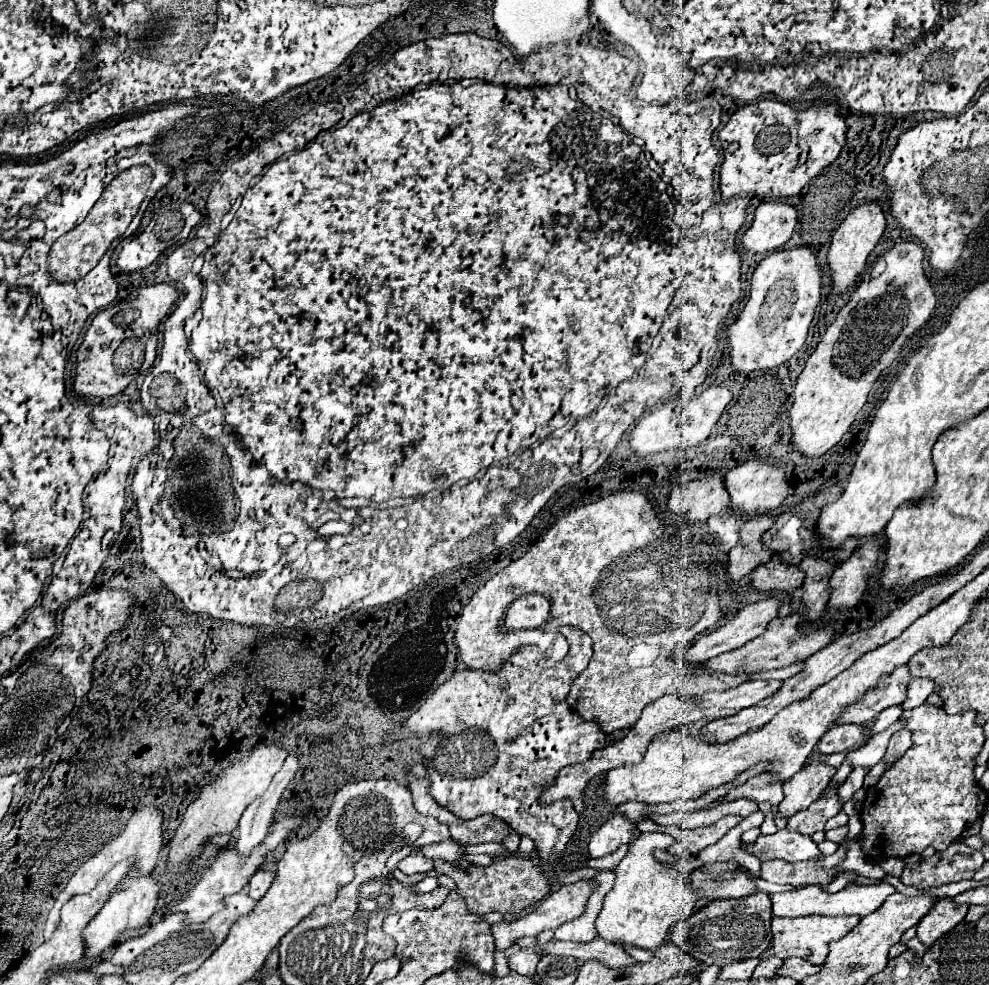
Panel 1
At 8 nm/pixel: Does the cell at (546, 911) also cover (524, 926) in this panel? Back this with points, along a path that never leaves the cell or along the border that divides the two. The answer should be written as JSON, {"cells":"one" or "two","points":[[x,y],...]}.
{"cells":"one","points":[[539,921]]}

